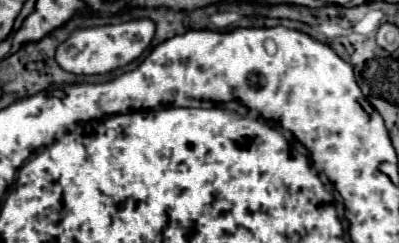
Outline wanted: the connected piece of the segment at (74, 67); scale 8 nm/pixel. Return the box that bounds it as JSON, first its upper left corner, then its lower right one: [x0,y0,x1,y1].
[55,19,155,75]

